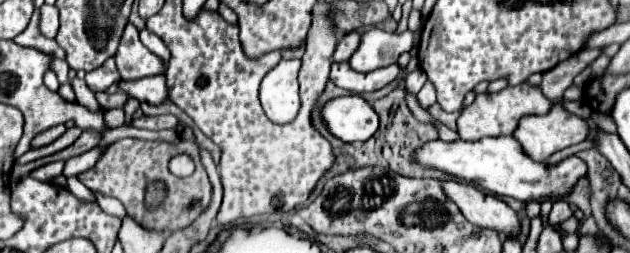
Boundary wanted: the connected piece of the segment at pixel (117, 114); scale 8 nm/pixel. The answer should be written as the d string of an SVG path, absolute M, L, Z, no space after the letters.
M112 108L112 110L106 110L106 122L112 124L112 126L122 126L122 124L126 122L124 108Z

